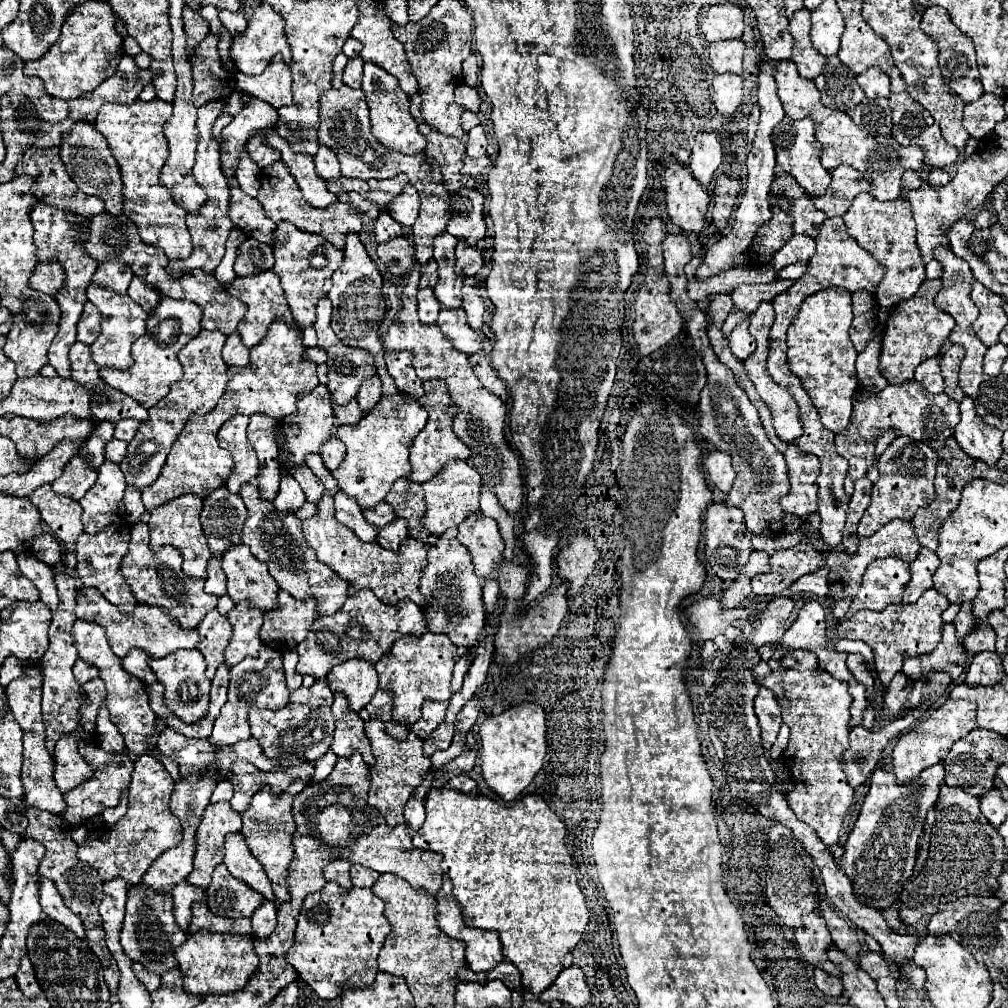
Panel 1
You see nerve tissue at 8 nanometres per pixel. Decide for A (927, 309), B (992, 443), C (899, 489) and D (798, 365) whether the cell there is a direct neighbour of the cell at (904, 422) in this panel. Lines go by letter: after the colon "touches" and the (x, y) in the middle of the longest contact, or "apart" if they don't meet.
A: touches (901, 383)
B: touches (959, 419)
C: touches (917, 440)
D: touches (849, 420)

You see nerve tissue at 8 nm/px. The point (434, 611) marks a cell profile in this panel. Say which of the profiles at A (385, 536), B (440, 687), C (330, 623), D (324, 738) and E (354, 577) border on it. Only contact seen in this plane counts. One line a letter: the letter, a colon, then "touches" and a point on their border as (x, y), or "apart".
A: apart
B: touches (446, 636)
C: touches (424, 618)
D: apart
E: touches (420, 577)

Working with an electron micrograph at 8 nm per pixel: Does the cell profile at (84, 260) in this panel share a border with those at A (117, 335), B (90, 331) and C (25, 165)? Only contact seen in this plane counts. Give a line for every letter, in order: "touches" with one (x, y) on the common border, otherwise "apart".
A: touches (85, 291)
B: touches (78, 319)
C: touches (63, 209)

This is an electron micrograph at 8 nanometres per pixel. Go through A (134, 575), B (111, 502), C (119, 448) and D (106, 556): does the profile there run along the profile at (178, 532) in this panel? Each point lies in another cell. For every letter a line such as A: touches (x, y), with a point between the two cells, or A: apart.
A: touches (175, 549)
B: apart
C: apart
D: apart

